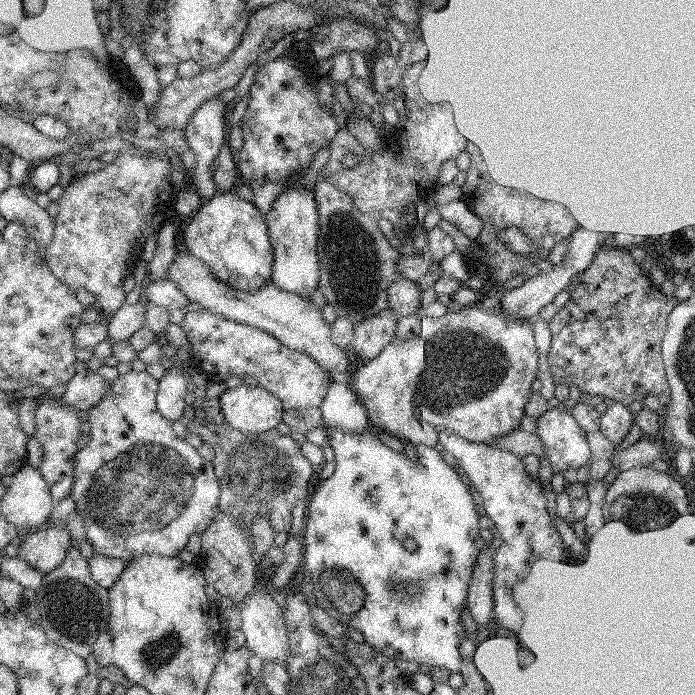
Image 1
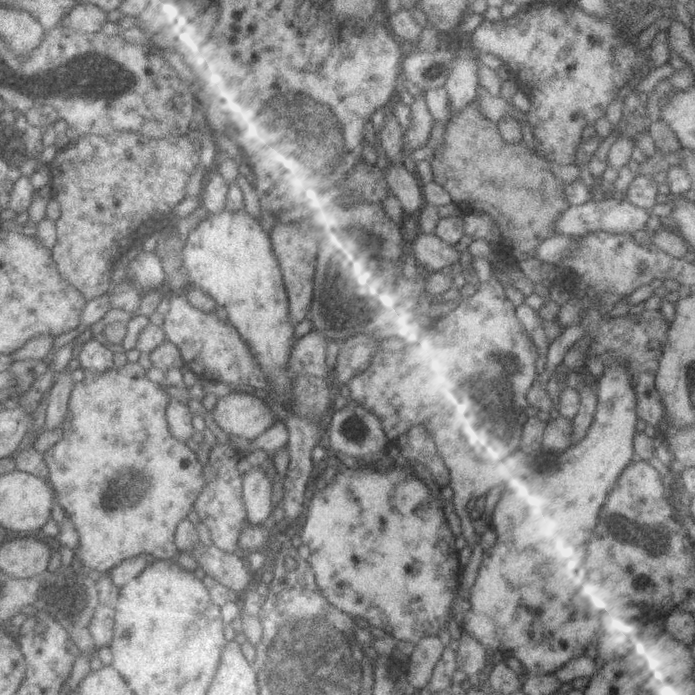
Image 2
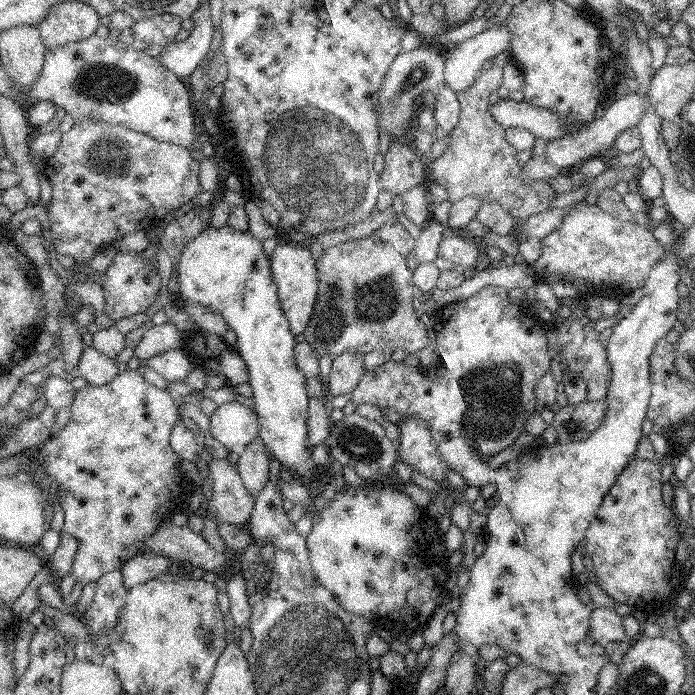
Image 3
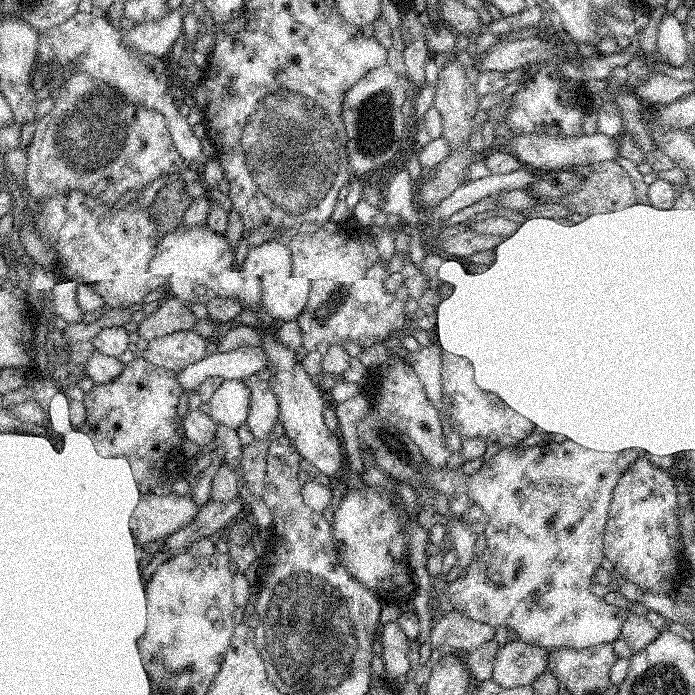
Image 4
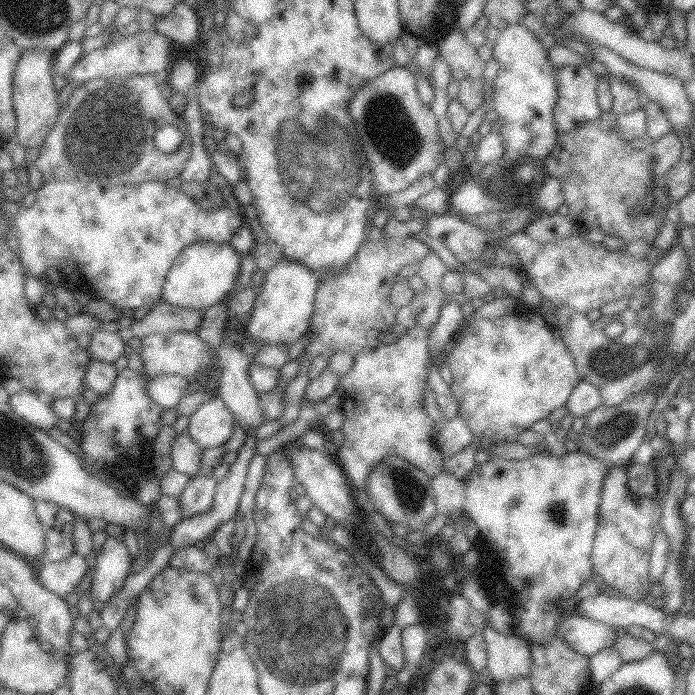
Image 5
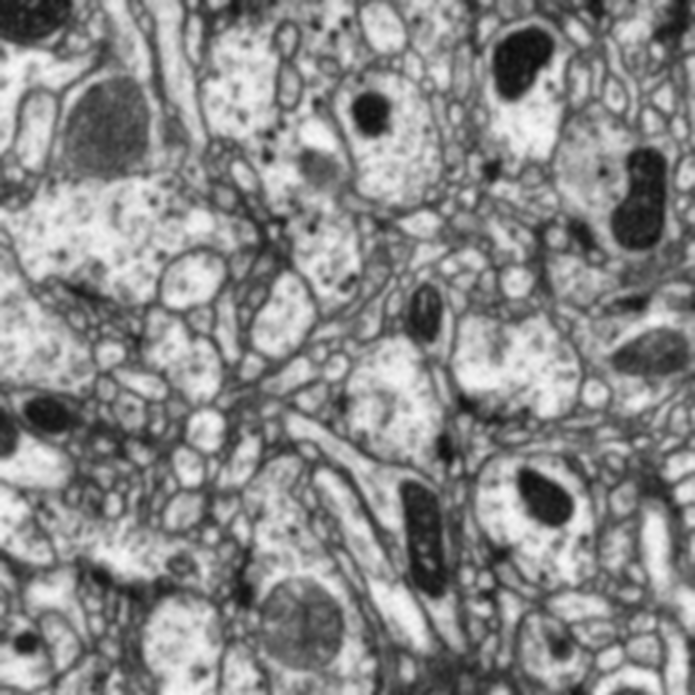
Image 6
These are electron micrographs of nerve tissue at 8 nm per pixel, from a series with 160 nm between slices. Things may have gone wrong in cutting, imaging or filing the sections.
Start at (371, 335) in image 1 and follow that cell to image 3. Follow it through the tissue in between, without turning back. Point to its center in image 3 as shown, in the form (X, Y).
(347, 369)

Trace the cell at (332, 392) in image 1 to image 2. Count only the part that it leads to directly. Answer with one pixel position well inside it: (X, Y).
(353, 432)

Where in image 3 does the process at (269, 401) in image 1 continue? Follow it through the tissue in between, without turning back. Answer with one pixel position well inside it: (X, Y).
(234, 424)

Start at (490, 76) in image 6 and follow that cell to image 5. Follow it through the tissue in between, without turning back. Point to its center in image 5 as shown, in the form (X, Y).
(524, 96)

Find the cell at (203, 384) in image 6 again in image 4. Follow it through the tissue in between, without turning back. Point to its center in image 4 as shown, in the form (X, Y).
(178, 351)

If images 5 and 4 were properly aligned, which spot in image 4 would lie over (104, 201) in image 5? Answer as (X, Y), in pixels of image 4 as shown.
(84, 197)

